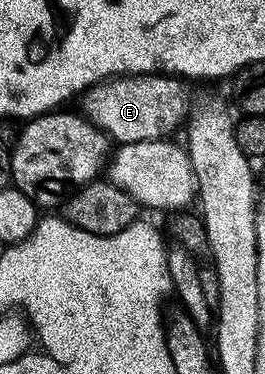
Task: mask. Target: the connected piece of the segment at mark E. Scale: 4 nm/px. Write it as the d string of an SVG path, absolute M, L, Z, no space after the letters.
M158 72L117 75L81 93L79 109L92 128L103 130L117 145L160 141L186 124L191 104L180 84L184 85L176 76Z

